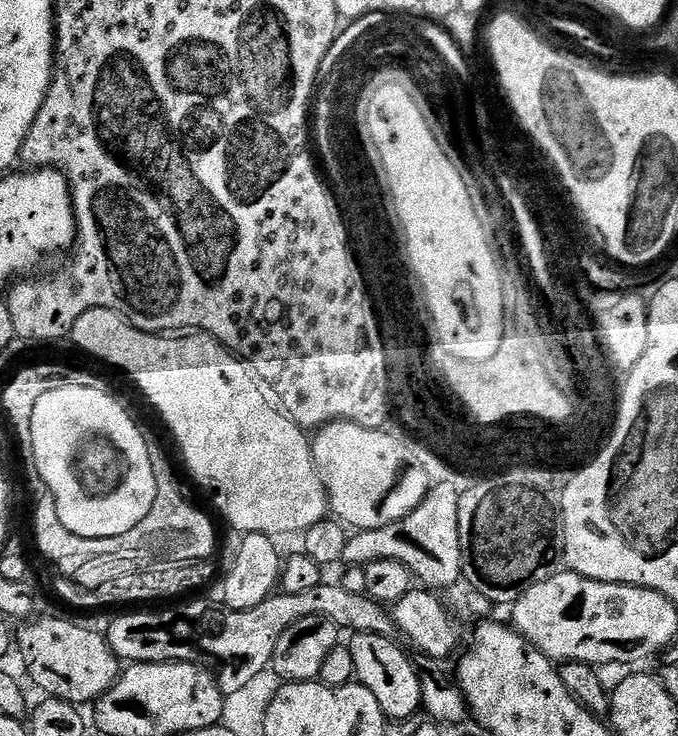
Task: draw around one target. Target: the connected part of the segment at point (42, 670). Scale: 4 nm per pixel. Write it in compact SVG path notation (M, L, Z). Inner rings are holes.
M48 616L45 620L29 619L19 625L14 636L14 644L26 663L27 677L33 681L47 697L65 700L77 706L91 705L112 689L122 671L122 661L110 650L107 639L72 620L55 620Z

